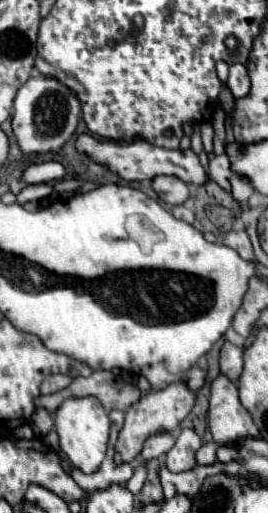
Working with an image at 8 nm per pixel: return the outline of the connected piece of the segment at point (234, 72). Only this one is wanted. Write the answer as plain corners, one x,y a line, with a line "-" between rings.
244,64
230,66
230,76
228,76
226,84
228,84
228,88
230,88
230,92
234,94
236,100
248,96
248,92
250,92
250,78
248,78
246,66

